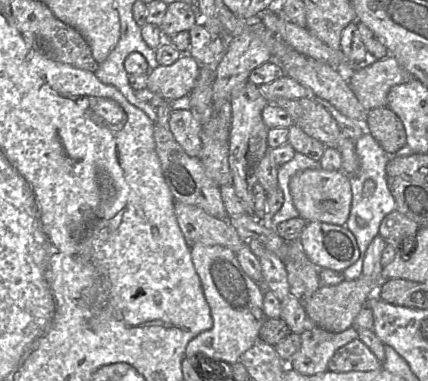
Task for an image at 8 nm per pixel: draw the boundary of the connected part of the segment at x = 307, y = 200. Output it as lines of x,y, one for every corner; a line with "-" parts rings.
308,169
296,173
290,179
290,194
299,216
306,222
320,222
345,227
348,220
352,191
350,178
342,171

